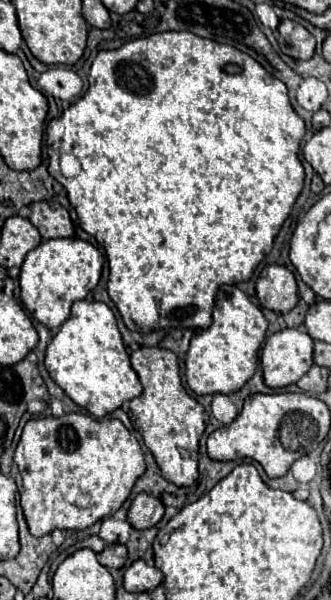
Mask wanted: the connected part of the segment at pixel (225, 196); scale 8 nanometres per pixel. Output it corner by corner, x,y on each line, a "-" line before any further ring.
167,31
129,41
113,51
97,53
89,71
89,89
85,91
85,95
79,97
69,109
64,110
61,117
49,121
46,127
49,173
67,189
69,201
79,215
81,229
93,235
97,243
103,245
111,269
107,283
109,297
117,305
127,329
147,333
159,331
159,327
205,329
211,325
211,311
215,305
217,289
221,285
235,285
251,279
255,267
271,251
275,235
279,233
283,221
291,213
293,203
297,201
303,189
305,169
299,161
299,143
303,135
305,123
293,111
285,83
273,77
269,71
265,71
251,55
231,45
221,45
217,41
199,37
191,31

